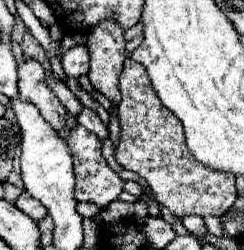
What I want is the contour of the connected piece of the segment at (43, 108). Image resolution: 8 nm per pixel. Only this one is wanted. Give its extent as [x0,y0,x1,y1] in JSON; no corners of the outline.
[17,59,67,133]

